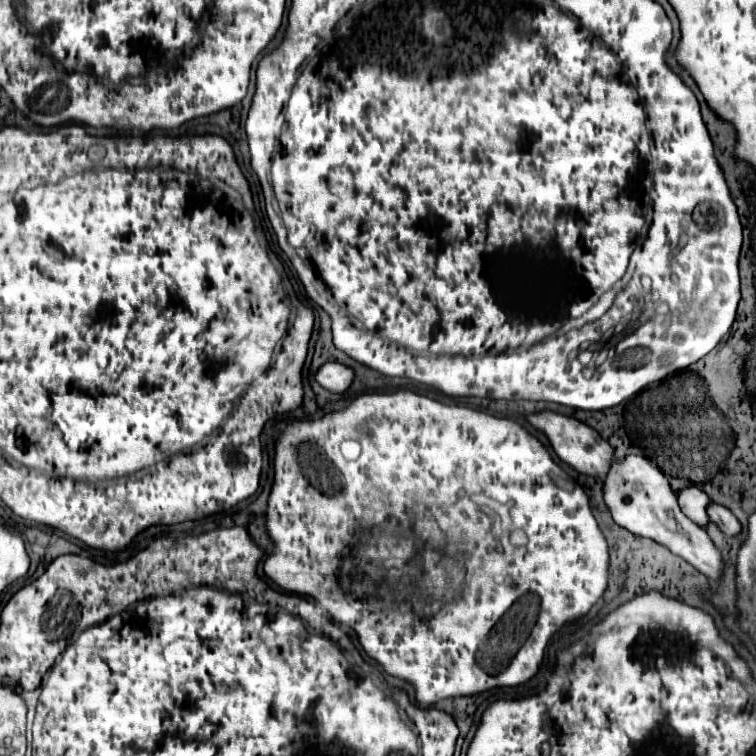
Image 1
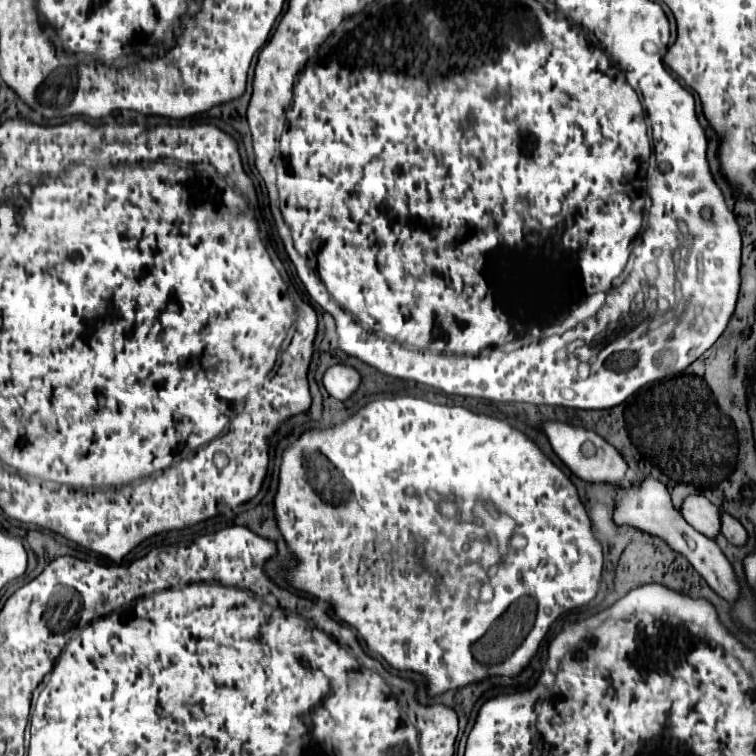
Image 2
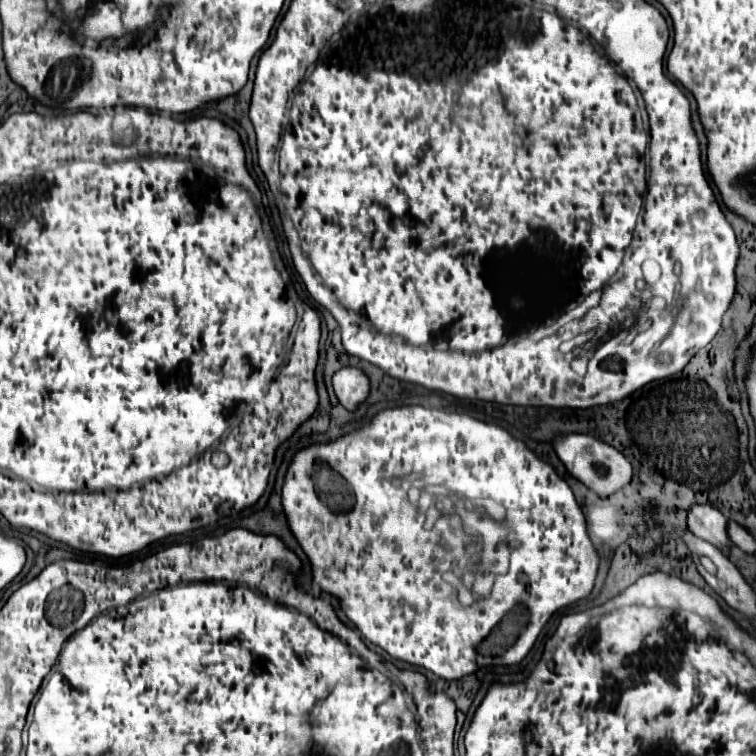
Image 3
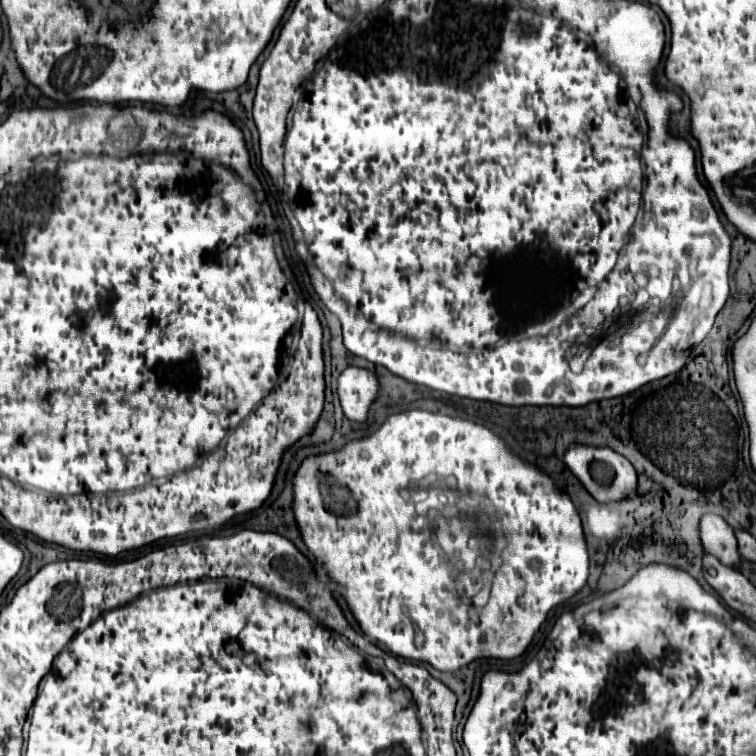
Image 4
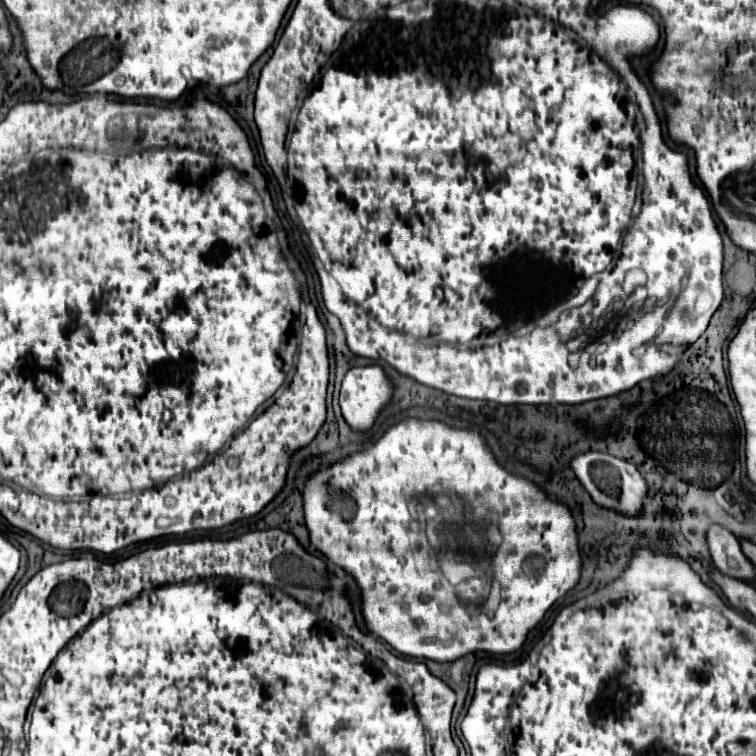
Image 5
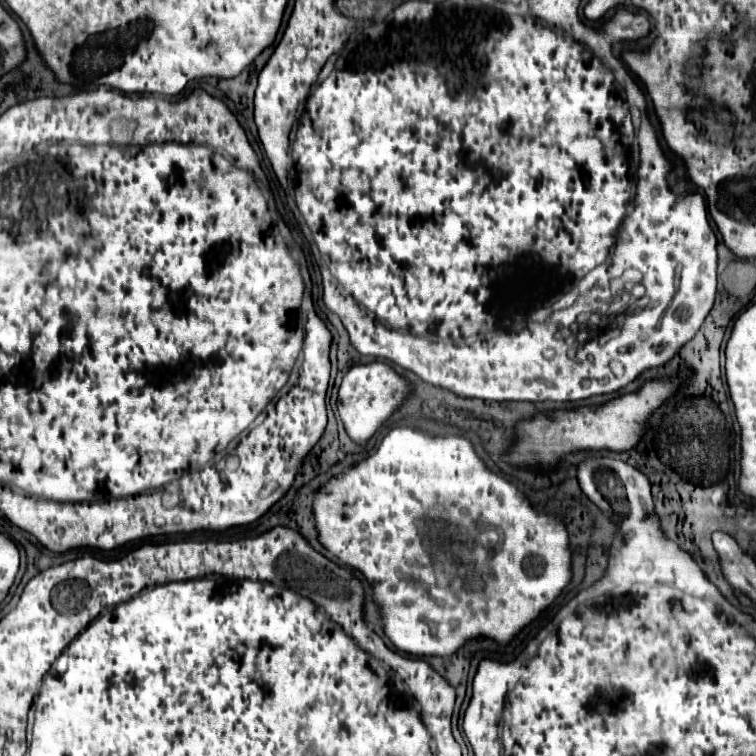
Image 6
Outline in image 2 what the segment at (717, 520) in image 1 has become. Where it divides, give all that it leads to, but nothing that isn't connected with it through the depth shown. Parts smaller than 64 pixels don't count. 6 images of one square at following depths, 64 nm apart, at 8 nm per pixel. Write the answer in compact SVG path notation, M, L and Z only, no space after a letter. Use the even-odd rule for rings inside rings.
M720 512L720 522L722 522L720 532L726 536L728 542L732 542L732 544L744 544L746 542L748 534L746 534L744 526L734 516L730 516L728 512Z

